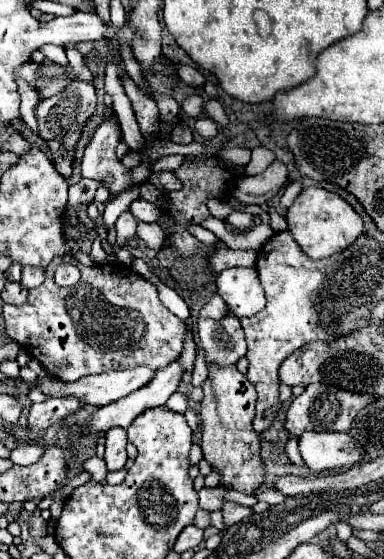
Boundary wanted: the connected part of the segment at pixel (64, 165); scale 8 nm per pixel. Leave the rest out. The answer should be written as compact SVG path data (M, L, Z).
M72 80L68 88L62 92L46 98L40 102L40 108L36 108L36 116L40 120L40 136L48 140L50 152L52 152L52 164L56 170L68 178L72 172L72 160L74 160L74 148L80 136L82 126L96 110L96 96L94 96L94 84L84 80Z

